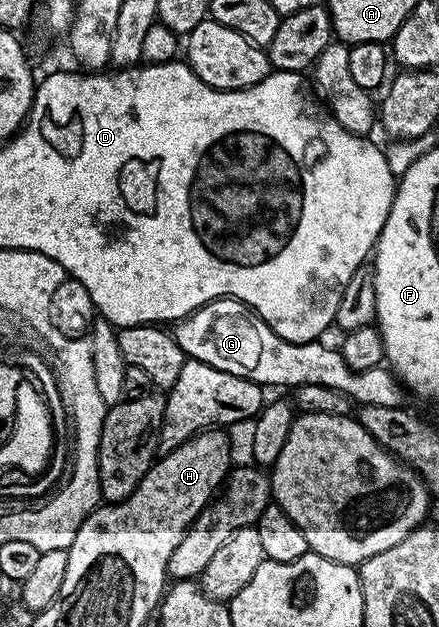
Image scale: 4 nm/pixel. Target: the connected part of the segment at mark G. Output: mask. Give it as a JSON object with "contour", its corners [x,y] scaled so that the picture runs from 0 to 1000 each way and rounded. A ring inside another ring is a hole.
{"contour":[[[497,482],[472,483],[453,494],[435,498],[421,509],[410,509],[396,517],[394,533],[403,550],[412,550],[419,568],[426,573],[446,573],[467,582],[485,582],[485,589],[503,589],[513,595],[531,595],[531,601],[558,601],[558,608],[588,611],[601,620],[615,617],[656,617],[670,620],[686,614],[740,614],[740,620],[759,620],[768,627],[797,636],[809,646],[886,646],[888,649],[920,648],[932,636],[932,625],[909,609],[897,592],[879,582],[866,582],[850,589],[795,589],[786,582],[786,569],[761,552],[743,553],[736,544],[711,544],[706,547],[670,547],[649,544],[626,530],[601,509],[583,502],[569,493],[544,493],[554,496],[526,496],[499,509]]]}

